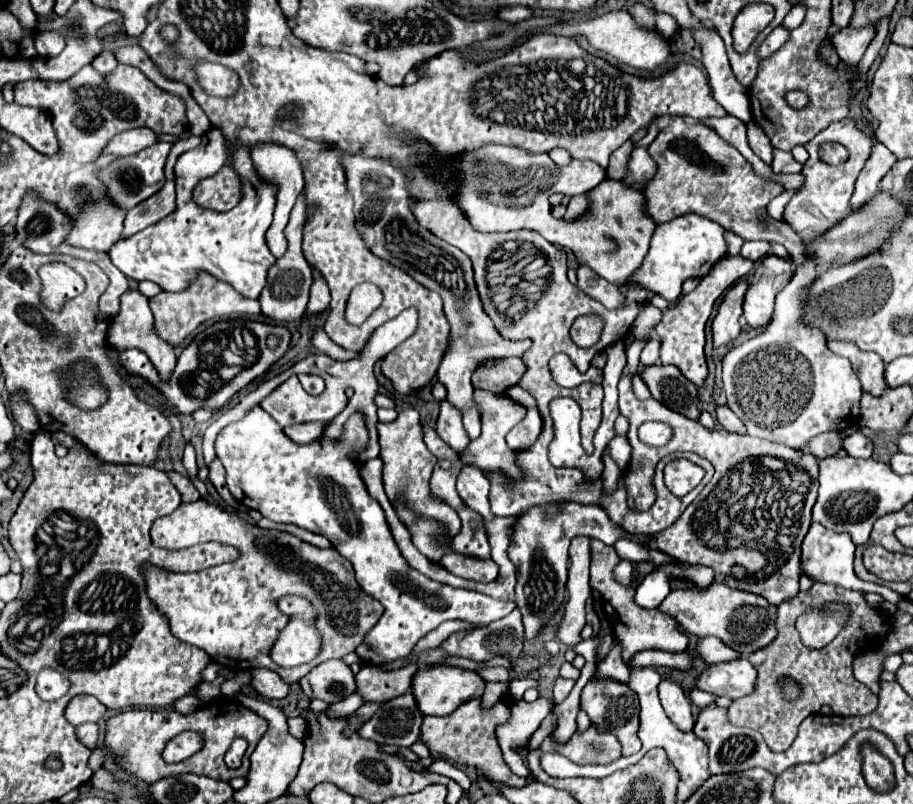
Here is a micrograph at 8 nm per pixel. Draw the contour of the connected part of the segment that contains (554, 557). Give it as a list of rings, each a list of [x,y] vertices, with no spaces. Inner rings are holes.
[[[562,501],[562,505],[538,505],[518,515],[514,521],[514,533],[510,537],[508,553],[510,561],[514,561],[516,567],[516,607],[522,613],[528,641],[536,637],[538,629],[564,601],[568,577],[568,545],[576,535],[588,535],[608,545],[614,545],[614,541],[622,535],[636,543],[652,541],[652,535],[624,533],[610,521],[604,509],[598,509],[598,505],[578,505],[576,501]]]

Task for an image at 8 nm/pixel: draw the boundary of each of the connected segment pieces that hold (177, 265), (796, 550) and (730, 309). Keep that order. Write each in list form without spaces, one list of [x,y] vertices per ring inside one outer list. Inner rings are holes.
[[[210,129],[202,135],[202,143],[176,161],[176,209],[158,221],[156,225],[138,231],[128,239],[120,239],[110,249],[112,263],[134,281],[154,281],[164,291],[182,291],[188,287],[196,271],[208,271],[220,281],[230,283],[238,293],[248,299],[258,299],[266,285],[266,273],[276,261],[266,247],[264,233],[272,223],[274,213],[274,185],[262,181],[254,173],[254,163],[250,161],[250,151],[243,146],[235,146],[230,151],[220,129]],[[232,161],[242,183],[242,198],[239,204],[226,213],[202,209],[194,205],[192,191],[198,181],[212,177]]]
[[[620,385],[620,413],[628,419],[628,441],[632,445],[632,459],[624,473],[624,485],[628,495],[628,505],[634,511],[648,511],[655,503],[656,490],[654,488],[654,469],[656,463],[676,451],[692,451],[704,459],[708,459],[716,473],[712,477],[712,489],[704,489],[682,513],[682,517],[670,525],[668,529],[654,535],[654,547],[666,555],[670,555],[676,561],[684,563],[700,563],[710,565],[716,571],[716,581],[722,581],[728,587],[742,589],[748,593],[758,593],[760,597],[766,597],[770,605],[780,605],[782,601],[788,601],[798,593],[798,579],[800,579],[800,543],[810,527],[812,507],[816,501],[818,491],[818,459],[804,451],[794,451],[786,445],[762,441],[758,437],[750,435],[738,435],[724,429],[706,429],[694,419],[682,417],[680,413],[674,413],[672,409],[664,407],[656,399],[638,401],[628,385]],[[644,421],[664,421],[674,429],[674,437],[666,447],[650,447],[644,445],[636,429]]]
[[[742,279],[724,295],[718,313],[712,321],[712,343],[714,347],[726,345],[740,333],[740,315],[742,315],[742,299],[748,289],[748,283]]]

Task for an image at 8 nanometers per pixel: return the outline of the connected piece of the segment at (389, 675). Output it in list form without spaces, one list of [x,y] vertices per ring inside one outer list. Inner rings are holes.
[[[364,665],[356,675],[356,693],[362,695],[364,703],[388,701],[408,691],[416,669],[416,665],[410,665],[398,671],[382,671],[380,667]]]

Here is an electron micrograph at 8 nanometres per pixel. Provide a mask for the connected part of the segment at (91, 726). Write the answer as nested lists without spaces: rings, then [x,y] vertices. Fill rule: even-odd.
[[[82,723],[76,727],[76,733],[86,747],[90,747],[90,749],[96,747],[96,741],[98,741],[98,725],[96,723]]]

